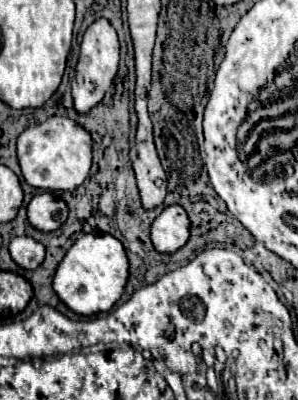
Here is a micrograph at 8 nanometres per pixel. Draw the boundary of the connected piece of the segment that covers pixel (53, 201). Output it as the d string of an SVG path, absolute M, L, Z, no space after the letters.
M55 193L35 195L27 205L27 221L33 229L55 231L67 219L67 205Z

